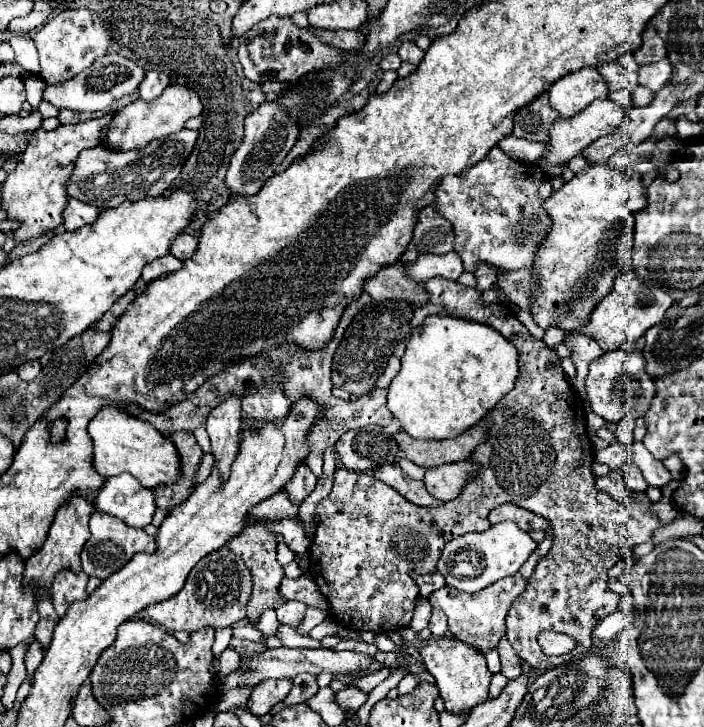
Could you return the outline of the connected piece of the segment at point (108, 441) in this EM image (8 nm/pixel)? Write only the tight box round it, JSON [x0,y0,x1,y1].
[88,407,180,489]

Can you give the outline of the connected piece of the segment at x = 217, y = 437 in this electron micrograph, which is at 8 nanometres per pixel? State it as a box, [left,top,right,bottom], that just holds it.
[206,397,240,481]

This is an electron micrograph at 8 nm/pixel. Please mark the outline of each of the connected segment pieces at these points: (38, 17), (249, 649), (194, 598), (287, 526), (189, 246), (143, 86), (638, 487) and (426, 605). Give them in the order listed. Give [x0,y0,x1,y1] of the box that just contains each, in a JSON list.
[[8,1,50,33],[230,639,266,653],[146,545,250,633],[272,517,312,555],[170,235,198,261],[140,71,170,101],[620,463,648,491],[410,596,432,632]]

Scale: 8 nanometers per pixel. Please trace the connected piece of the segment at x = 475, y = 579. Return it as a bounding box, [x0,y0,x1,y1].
[438,521,536,593]

